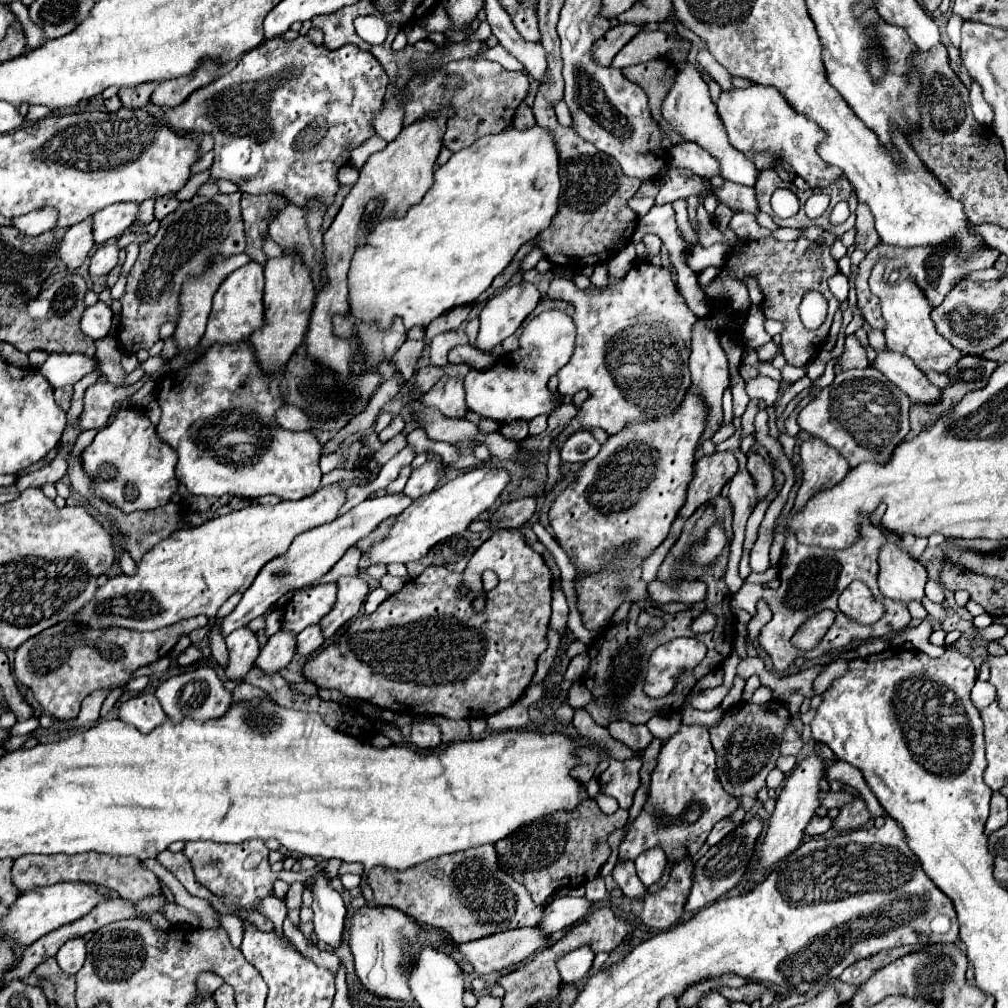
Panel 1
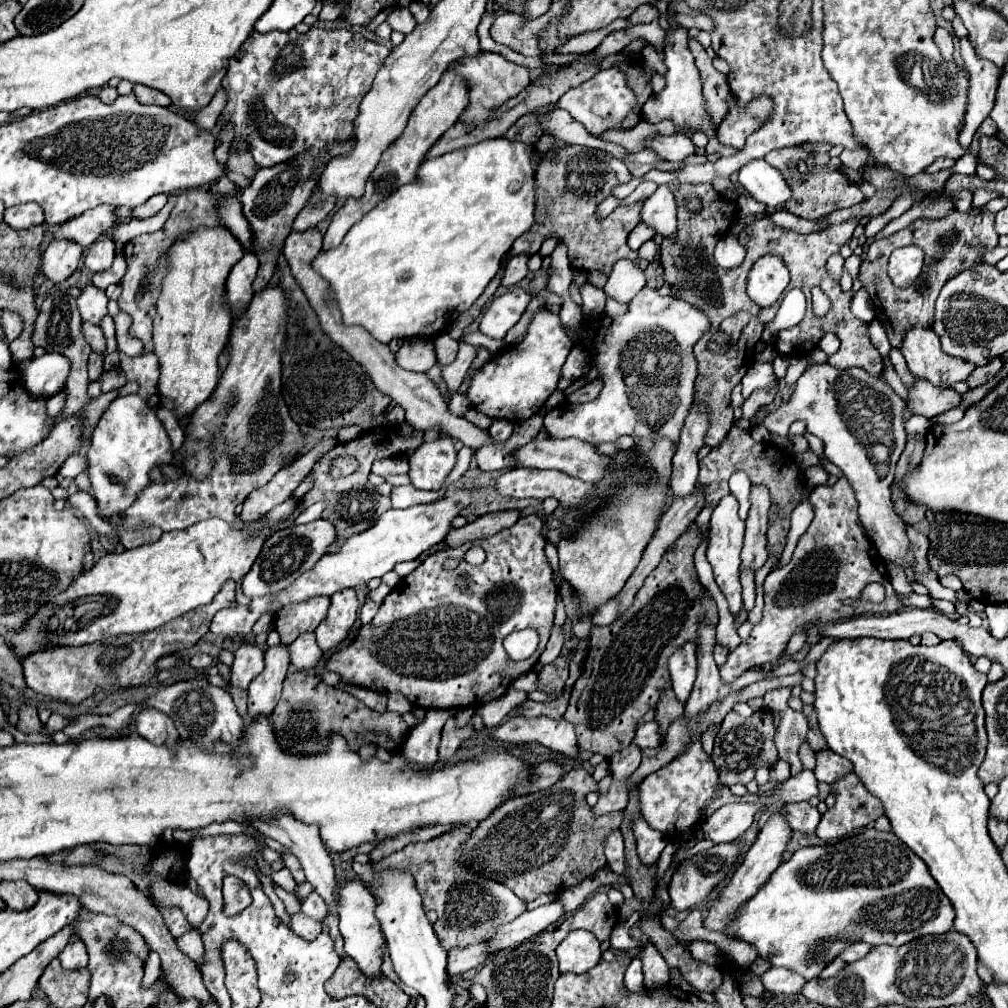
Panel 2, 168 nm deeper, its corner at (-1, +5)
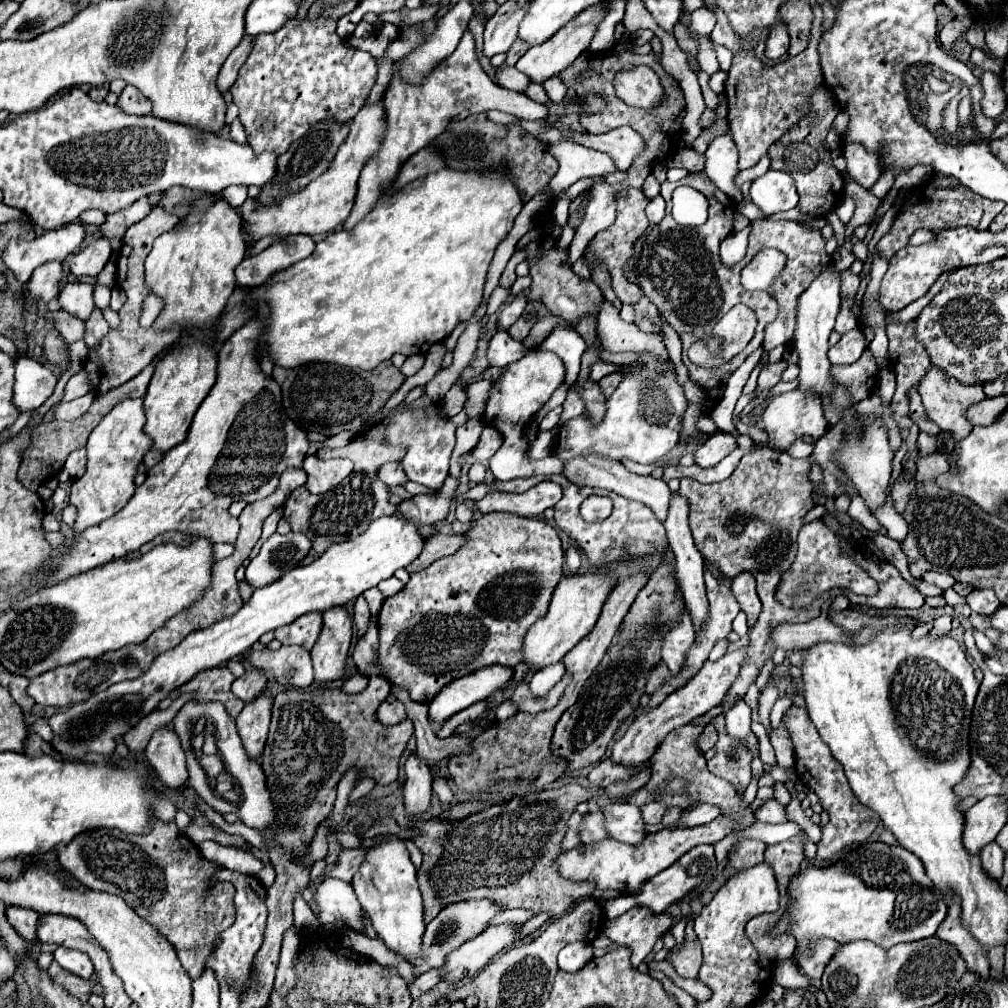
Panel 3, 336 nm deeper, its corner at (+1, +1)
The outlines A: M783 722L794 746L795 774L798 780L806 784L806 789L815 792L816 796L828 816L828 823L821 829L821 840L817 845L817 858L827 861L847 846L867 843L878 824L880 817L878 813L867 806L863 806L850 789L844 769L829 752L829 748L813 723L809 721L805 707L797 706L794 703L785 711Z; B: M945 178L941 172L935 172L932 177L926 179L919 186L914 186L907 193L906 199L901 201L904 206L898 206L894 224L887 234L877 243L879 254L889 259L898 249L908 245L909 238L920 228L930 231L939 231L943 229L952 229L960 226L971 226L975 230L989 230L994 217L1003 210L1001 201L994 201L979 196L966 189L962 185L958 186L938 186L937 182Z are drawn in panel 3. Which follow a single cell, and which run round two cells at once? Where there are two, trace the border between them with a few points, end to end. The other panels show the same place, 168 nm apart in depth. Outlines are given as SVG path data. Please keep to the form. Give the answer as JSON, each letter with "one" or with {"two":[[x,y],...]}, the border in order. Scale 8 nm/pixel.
{"A":"one","B":"one"}

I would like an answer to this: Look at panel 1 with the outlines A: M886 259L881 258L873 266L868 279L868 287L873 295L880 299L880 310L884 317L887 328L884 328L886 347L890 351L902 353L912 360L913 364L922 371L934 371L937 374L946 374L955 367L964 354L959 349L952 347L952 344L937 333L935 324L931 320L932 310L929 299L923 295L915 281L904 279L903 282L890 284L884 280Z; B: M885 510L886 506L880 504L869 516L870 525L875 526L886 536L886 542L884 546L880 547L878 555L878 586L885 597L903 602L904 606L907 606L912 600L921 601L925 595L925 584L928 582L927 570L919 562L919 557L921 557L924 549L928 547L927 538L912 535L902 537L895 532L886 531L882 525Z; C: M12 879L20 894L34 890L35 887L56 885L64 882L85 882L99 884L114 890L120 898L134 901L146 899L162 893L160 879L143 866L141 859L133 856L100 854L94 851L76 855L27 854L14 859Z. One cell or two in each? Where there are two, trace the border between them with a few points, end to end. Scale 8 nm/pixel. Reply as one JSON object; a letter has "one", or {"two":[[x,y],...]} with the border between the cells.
{"A":"one","B":{"two":[[903,537],[899,541],[900,546],[907,553],[918,559]]},"C":"one"}

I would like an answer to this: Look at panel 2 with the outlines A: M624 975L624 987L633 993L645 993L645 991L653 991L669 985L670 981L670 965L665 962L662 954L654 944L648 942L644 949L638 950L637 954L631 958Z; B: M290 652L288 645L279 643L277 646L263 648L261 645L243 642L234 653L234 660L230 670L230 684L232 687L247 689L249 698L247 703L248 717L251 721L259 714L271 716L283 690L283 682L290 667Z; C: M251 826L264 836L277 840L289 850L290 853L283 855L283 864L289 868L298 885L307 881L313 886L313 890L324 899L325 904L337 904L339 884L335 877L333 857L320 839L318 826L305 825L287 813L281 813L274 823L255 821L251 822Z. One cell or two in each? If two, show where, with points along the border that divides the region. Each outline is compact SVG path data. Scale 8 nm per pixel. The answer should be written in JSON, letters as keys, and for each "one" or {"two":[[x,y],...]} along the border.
{"A":{"two":[[637,953],[642,964],[642,980],[646,989]]},"B":{"two":[[264,648],[263,667],[249,682],[247,688]]},"C":{"two":[[290,854],[299,861],[305,880]]}}

